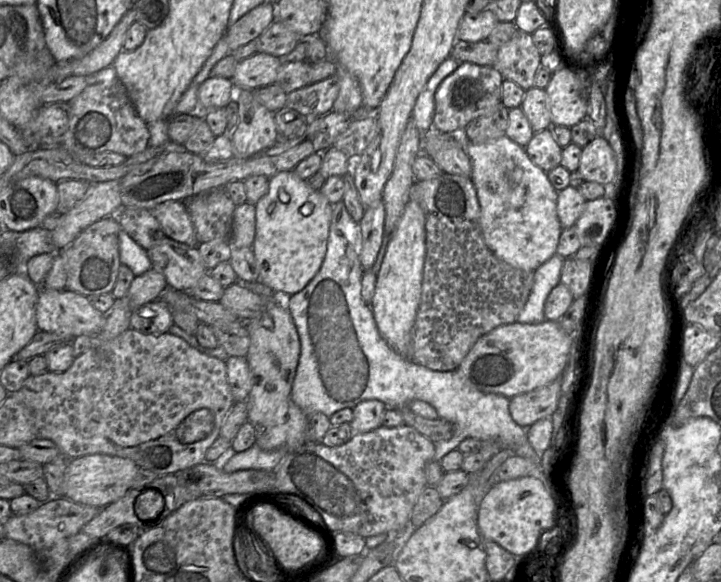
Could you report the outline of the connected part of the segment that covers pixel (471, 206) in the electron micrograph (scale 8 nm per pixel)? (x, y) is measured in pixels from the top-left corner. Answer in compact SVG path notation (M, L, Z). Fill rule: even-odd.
M443 173L439 177L429 180L417 180L410 187L410 199L417 201L425 214L426 253L423 267L421 301L411 332L411 356L409 360L431 370L453 371L459 368L464 358L481 336L489 333L498 326L516 322L518 315L524 308L531 293L534 283L534 271L515 268L500 260L488 248L480 227L480 206L477 199L476 189L471 178L456 174Z

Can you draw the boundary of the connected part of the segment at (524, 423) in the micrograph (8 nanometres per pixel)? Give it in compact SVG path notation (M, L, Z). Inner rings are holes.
M560 378L533 391L510 399L509 412L521 427L528 428L538 420L551 418L561 393Z

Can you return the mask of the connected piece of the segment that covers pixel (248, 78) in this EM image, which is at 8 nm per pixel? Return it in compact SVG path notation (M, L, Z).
M268 53L256 54L238 62L231 80L236 88L258 89L276 82L282 59Z

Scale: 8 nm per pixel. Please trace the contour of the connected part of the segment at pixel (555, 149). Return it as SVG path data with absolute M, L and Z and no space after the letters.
M551 128L534 133L525 147L531 162L545 172L560 165L562 149L556 142Z

